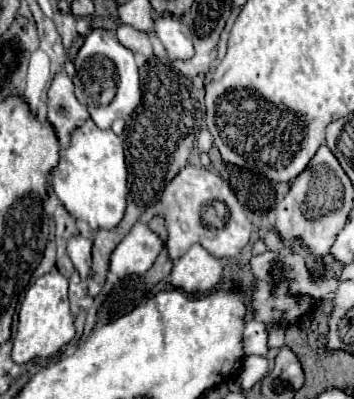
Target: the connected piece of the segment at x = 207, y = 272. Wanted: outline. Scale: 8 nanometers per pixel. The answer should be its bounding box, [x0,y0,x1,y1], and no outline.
[171,245,223,295]

